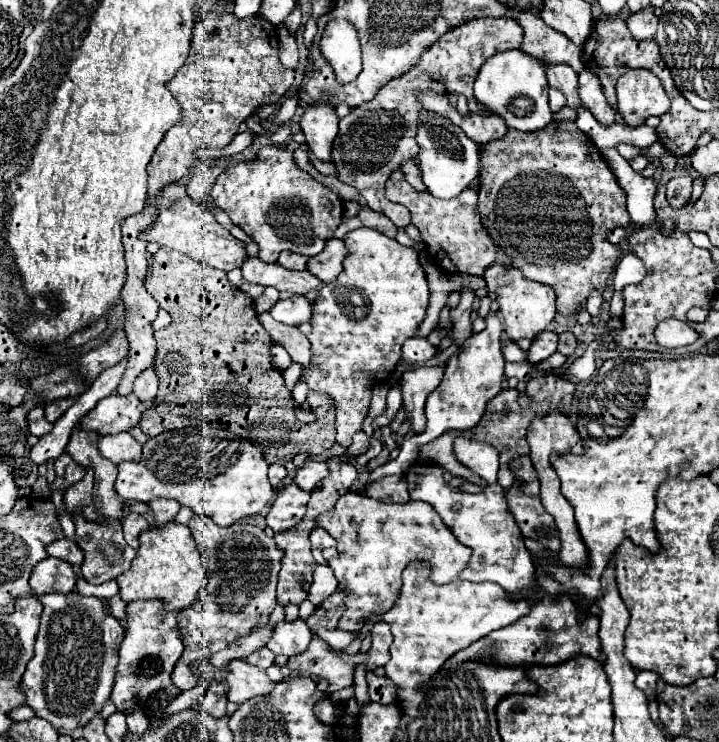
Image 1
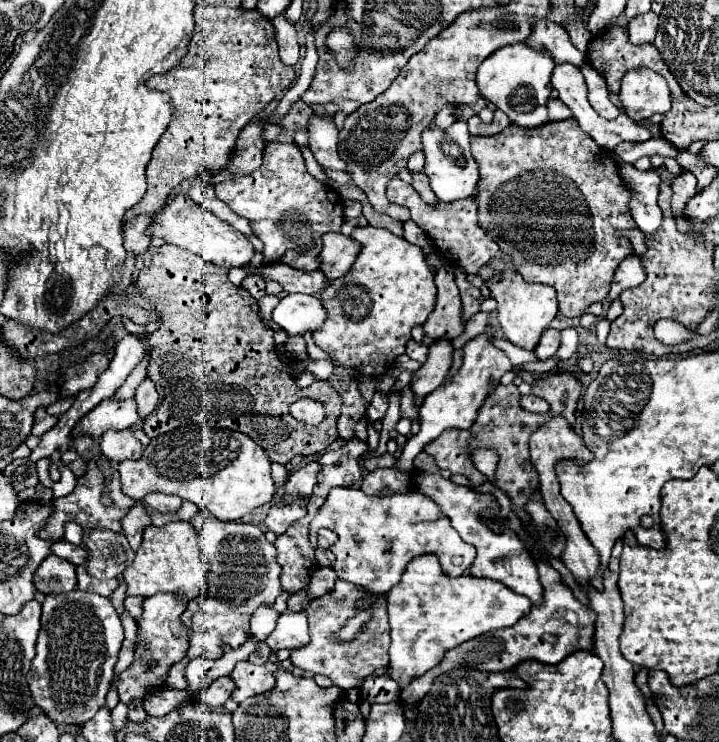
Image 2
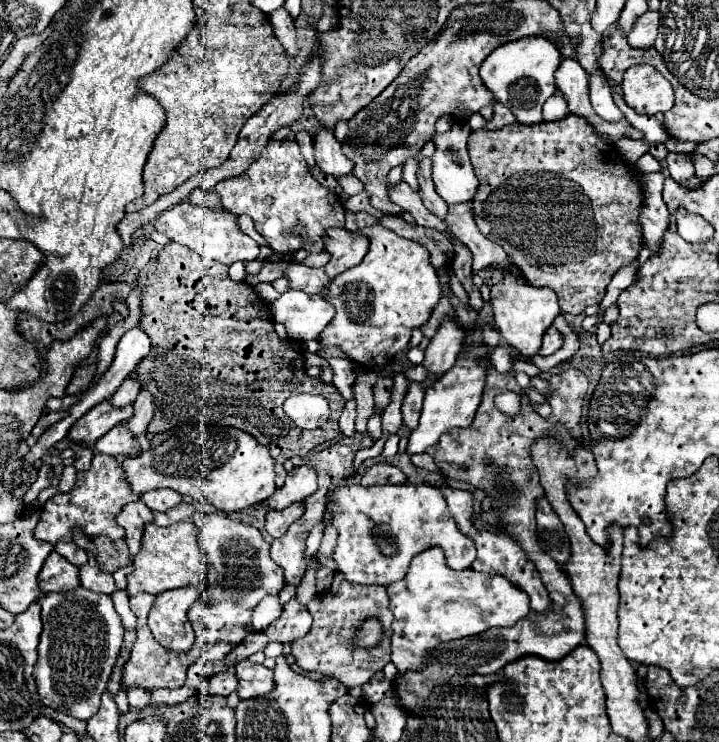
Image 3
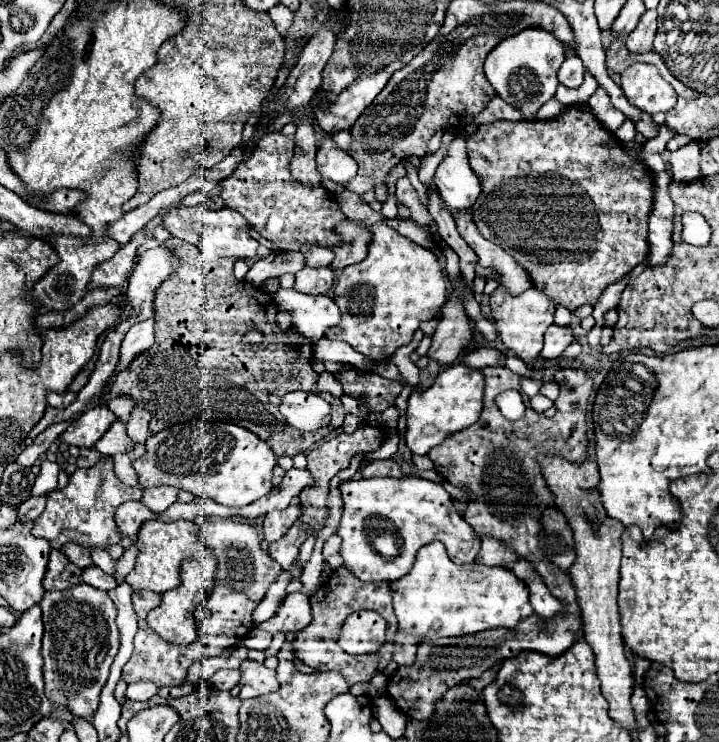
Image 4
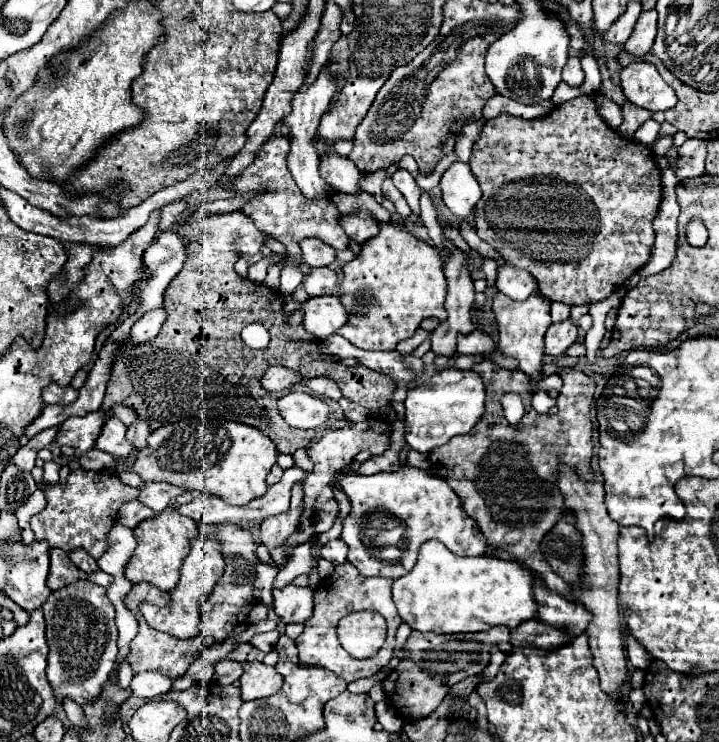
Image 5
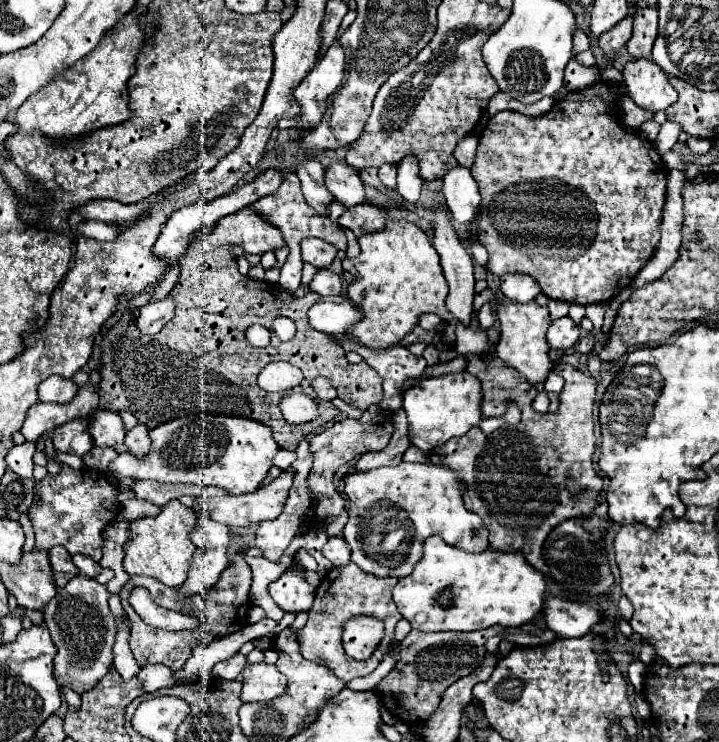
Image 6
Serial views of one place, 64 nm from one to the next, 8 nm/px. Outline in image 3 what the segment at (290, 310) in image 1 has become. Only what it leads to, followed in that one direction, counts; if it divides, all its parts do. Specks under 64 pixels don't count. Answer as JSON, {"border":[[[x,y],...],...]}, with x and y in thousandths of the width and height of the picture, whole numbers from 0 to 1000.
{"border":[[[401,391],[378,410],[378,431],[395,437],[406,458],[442,458],[445,447],[465,426],[465,412],[448,399]]]}

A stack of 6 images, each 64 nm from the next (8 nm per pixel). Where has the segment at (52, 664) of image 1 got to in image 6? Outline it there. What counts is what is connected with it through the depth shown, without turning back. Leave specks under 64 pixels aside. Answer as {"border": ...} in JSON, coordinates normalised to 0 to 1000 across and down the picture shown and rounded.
{"border":[[[108,774],[89,792],[83,792],[81,803],[75,803],[67,811],[67,817],[61,819],[61,838],[70,849],[72,865],[81,873],[81,879],[75,884],[75,914],[78,914],[78,922],[81,922],[83,930],[97,927],[108,935],[117,935],[117,933],[122,933],[122,927],[131,927],[147,911],[147,906],[159,898],[156,871],[159,871],[159,863],[161,863],[161,836],[153,825],[150,806],[153,806],[153,801],[150,801],[147,790],[136,787],[128,779]]]}

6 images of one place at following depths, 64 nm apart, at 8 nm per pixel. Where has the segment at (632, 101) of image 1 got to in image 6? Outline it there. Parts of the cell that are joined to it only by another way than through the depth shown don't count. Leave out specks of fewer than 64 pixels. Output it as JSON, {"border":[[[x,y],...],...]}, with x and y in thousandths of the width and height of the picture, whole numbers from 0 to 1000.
{"border":[[[876,81],[868,94],[868,116],[873,119],[873,129],[904,151],[926,148],[943,135],[943,124],[932,116],[921,92],[915,92],[907,81]]]}

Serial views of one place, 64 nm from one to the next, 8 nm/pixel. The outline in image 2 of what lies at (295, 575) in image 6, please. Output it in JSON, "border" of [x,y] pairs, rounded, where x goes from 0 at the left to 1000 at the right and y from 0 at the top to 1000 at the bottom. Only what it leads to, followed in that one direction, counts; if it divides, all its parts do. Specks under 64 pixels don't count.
{"border":[[[398,822],[384,841],[384,849],[373,857],[370,868],[378,876],[412,876],[420,873],[423,868],[428,868],[431,857],[428,857],[428,836],[426,836],[426,825],[403,825]]]}

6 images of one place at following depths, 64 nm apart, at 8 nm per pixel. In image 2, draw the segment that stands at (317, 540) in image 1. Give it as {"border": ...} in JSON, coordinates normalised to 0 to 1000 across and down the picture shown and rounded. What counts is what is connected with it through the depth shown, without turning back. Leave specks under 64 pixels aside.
{"border":[[[445,714],[442,717],[442,736],[439,736],[439,755],[448,763],[459,763],[459,755],[451,749],[451,744],[470,728],[470,722],[462,714]]]}

